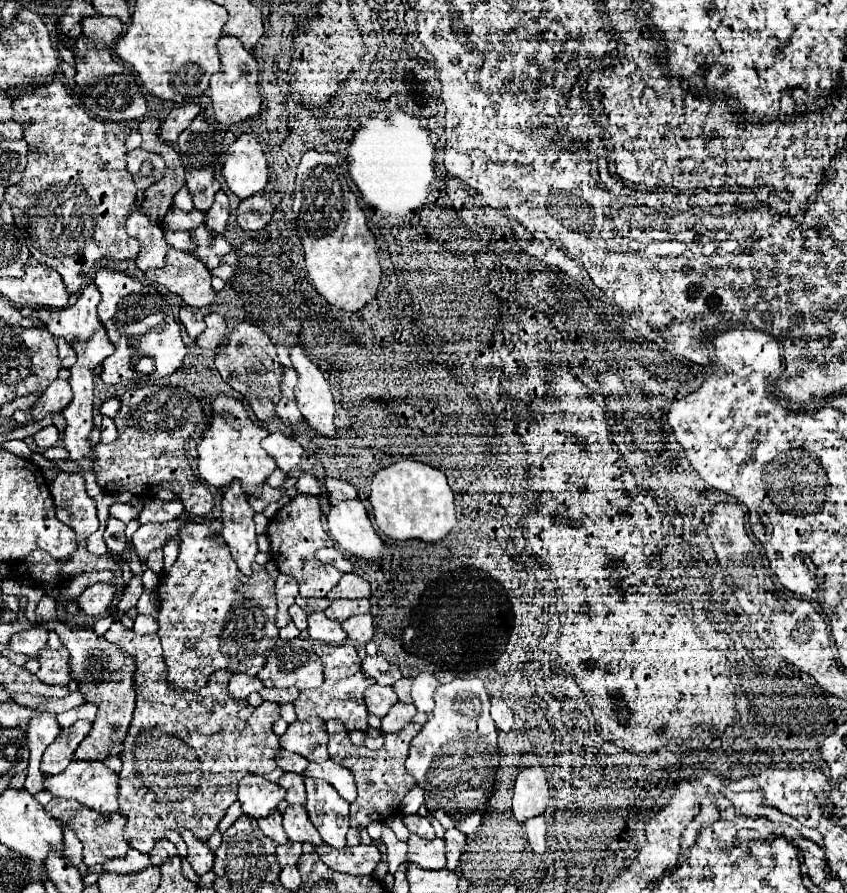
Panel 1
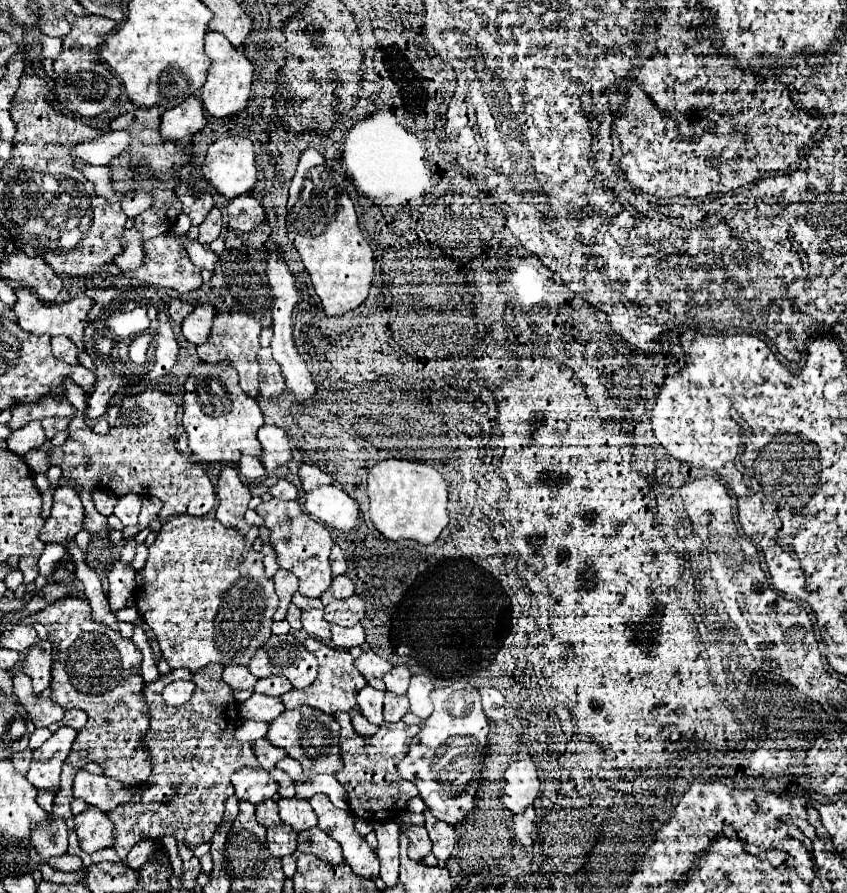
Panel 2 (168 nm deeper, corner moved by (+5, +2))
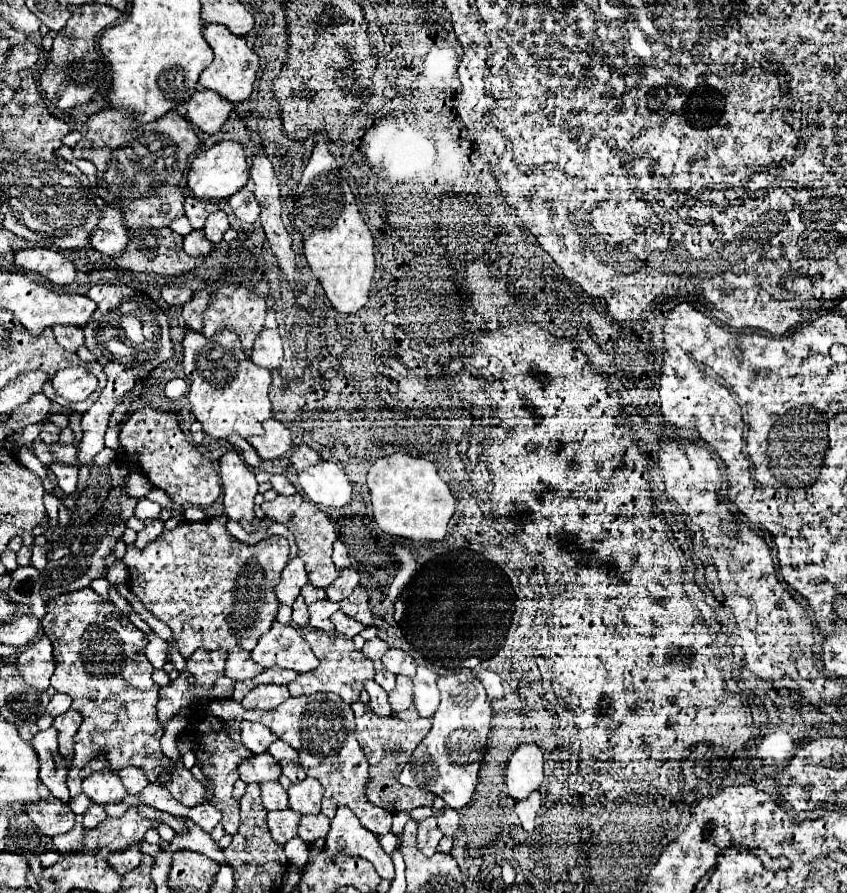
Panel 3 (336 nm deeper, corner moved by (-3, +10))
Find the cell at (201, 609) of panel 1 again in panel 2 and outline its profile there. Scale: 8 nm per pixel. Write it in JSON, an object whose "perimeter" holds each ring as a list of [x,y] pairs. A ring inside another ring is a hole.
{"perimeter":[[[177,515],[167,521],[155,543],[149,545],[145,567],[137,573],[137,585],[133,591],[137,611],[141,619],[153,629],[161,653],[171,669],[185,667],[197,671],[209,663],[221,665],[247,665],[253,651],[271,637],[273,613],[279,605],[279,597],[273,589],[273,579],[265,575],[263,553],[245,549],[245,541],[235,529],[223,527],[217,519],[201,519],[191,515]]]}

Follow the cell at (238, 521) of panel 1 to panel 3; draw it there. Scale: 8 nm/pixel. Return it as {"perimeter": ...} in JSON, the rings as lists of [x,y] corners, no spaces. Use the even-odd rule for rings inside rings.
{"perimeter":[[[229,451],[221,457],[219,475],[225,495],[225,513],[247,533],[255,533],[259,529],[259,519],[253,511],[253,499],[257,495],[255,475],[235,451]]]}

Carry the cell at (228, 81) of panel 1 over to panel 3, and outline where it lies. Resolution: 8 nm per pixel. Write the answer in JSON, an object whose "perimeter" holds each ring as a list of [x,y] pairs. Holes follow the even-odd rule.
{"perimeter":[[[207,25],[205,27],[205,39],[209,41],[215,59],[213,63],[201,73],[199,83],[205,89],[211,89],[215,93],[219,93],[221,97],[225,97],[229,103],[243,103],[251,97],[253,91],[253,83],[257,79],[257,71],[259,71],[259,57],[255,55],[255,51],[251,47],[247,47],[247,43],[233,35],[225,25]]]}

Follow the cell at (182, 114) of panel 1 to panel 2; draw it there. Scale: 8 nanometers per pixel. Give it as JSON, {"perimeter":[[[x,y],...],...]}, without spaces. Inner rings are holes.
{"perimeter":[[[189,97],[181,105],[165,111],[161,119],[161,135],[165,139],[179,141],[183,137],[199,133],[207,125],[203,103],[197,97]]]}

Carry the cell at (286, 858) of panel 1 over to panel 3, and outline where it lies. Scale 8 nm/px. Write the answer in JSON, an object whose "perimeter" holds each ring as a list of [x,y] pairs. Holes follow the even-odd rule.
{"perimeter":[[[291,809],[271,811],[267,819],[269,819],[269,831],[271,831],[275,843],[285,845],[293,837],[297,837],[297,827],[299,827],[299,821],[301,821],[299,813],[291,811]]]}

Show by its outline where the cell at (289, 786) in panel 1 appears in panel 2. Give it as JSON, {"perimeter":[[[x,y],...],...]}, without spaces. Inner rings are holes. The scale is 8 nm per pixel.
{"perimeter":[[[271,769],[271,775],[279,783],[279,795],[281,797],[295,797],[295,781],[287,773],[283,773],[281,769]]]}

